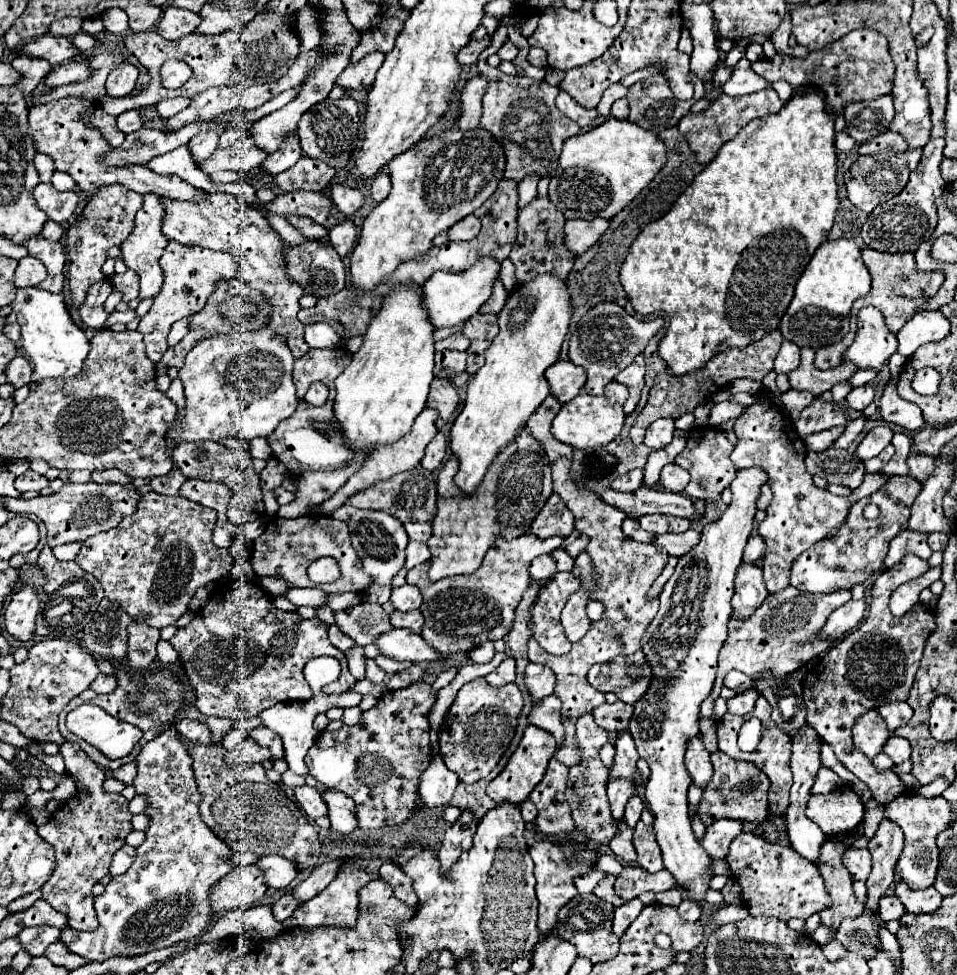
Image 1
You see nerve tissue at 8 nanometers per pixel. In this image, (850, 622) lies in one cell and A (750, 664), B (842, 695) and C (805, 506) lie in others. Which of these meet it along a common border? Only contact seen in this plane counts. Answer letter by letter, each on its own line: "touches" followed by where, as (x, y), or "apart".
A: touches (828, 618)
B: touches (860, 622)
C: apart

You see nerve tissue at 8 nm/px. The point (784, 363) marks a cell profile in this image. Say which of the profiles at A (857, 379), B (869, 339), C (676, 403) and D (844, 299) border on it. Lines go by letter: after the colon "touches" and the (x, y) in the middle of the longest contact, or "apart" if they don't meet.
A: apart
B: apart
C: touches (777, 354)
D: touches (792, 342)

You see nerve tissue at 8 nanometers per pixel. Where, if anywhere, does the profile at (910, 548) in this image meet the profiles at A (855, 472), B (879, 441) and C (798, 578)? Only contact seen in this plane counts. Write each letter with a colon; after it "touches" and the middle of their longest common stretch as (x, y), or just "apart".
A: apart
B: apart
C: touches (889, 543)

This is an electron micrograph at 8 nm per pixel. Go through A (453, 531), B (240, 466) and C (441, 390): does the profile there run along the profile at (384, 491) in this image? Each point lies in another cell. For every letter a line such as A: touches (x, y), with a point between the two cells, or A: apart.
A: touches (436, 499)
B: apart
C: apart

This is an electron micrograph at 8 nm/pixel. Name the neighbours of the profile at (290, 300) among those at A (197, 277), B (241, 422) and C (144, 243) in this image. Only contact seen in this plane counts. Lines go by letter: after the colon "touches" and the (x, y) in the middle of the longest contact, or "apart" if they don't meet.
A: touches (212, 249)
B: touches (283, 338)
C: touches (163, 219)

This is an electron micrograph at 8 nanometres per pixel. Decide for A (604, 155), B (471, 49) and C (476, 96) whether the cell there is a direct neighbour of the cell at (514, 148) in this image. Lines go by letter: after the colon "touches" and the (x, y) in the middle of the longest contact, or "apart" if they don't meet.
A: touches (562, 150)
B: touches (483, 49)
C: touches (483, 95)

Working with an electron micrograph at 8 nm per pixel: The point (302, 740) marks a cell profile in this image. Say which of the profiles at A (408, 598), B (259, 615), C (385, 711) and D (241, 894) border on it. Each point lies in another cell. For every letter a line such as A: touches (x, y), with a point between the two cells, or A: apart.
A: apart
B: touches (284, 701)
C: touches (307, 751)
D: apart

